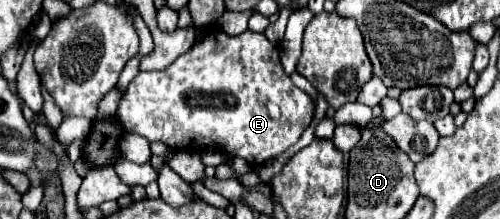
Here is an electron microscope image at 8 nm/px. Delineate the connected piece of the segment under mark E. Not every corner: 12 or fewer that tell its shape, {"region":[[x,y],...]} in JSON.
{"region":[[210,31],[138,73],[124,131],[250,167],[312,99],[264,33]]}

